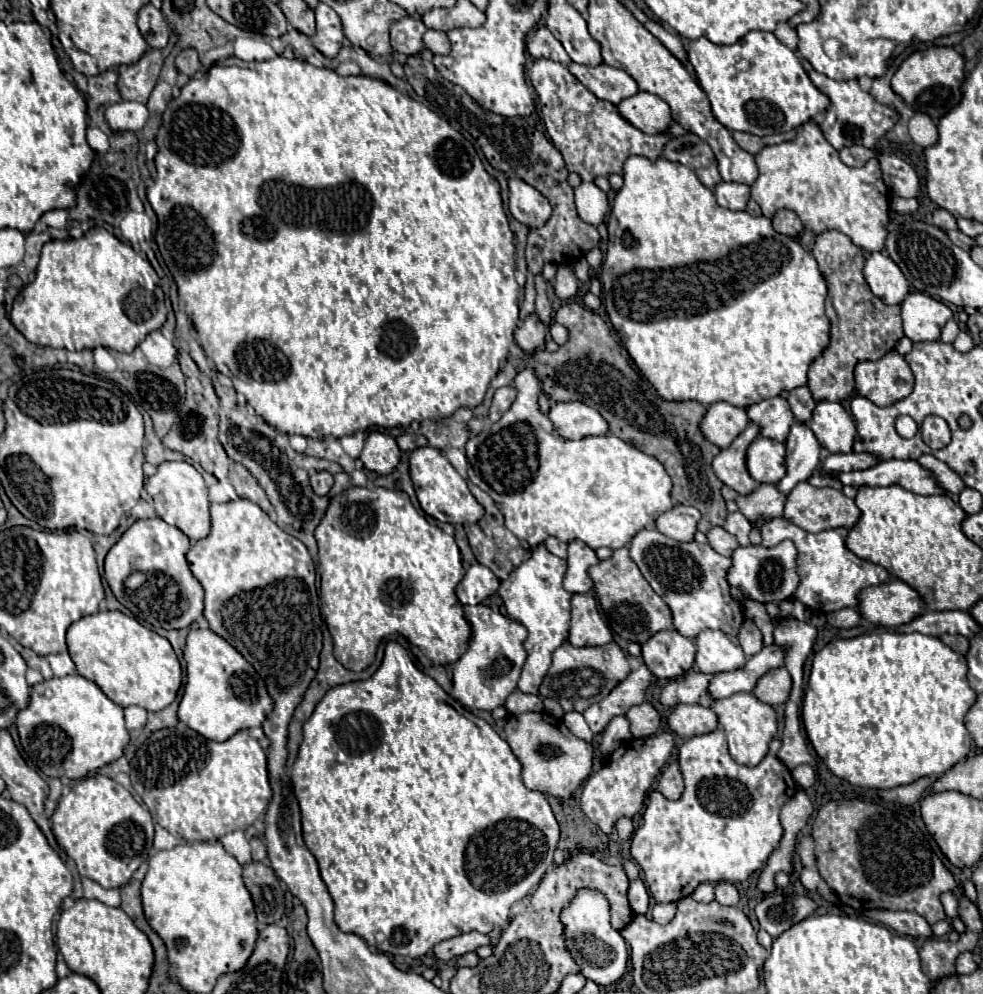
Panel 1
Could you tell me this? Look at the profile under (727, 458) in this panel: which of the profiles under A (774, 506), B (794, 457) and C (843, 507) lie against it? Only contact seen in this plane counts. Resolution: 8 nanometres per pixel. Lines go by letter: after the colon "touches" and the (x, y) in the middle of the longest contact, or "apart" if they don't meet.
A: touches (736, 491)
B: apart
C: apart

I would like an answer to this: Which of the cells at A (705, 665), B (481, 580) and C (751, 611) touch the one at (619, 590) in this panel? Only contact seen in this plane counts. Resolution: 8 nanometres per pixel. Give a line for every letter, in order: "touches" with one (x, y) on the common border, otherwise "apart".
A: apart
B: apart
C: apart

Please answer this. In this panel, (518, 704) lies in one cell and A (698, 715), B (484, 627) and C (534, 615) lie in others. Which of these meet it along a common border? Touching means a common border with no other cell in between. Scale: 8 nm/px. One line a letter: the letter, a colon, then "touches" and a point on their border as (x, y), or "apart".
A: apart
B: touches (509, 696)
C: touches (526, 693)

